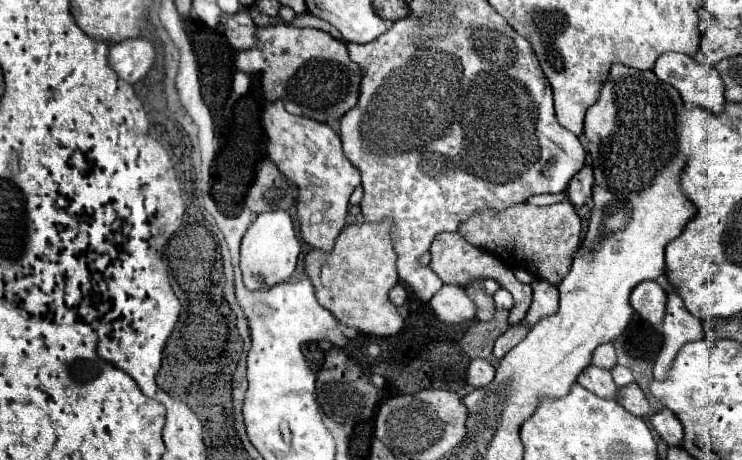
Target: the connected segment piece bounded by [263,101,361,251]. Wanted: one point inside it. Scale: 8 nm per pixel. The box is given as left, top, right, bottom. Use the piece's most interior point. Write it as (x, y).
(309, 153)

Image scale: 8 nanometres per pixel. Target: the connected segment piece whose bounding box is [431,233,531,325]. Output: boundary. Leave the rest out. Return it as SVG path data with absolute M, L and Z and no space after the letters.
M441 233L441 235L435 237L435 241L431 243L431 269L441 277L443 283L461 285L461 287L467 287L469 283L479 281L483 277L489 277L489 279L497 281L515 299L515 307L509 313L509 325L517 325L519 321L523 321L525 315L527 315L527 311L529 311L529 305L531 305L531 287L525 287L525 285L517 283L511 267L507 267L497 255L469 245L459 233Z

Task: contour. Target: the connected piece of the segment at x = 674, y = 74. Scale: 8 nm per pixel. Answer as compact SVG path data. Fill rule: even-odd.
M663 53L657 59L653 71L661 81L673 85L681 93L685 105L703 107L703 109L707 109L707 111L711 111L715 115L721 115L725 111L725 85L723 85L723 81L721 81L715 67L703 65L697 59L681 55L681 53Z

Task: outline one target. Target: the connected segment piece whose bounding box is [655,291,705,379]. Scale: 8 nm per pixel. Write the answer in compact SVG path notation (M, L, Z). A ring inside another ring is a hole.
M671 291L669 297L667 297L667 313L665 313L665 319L661 323L661 331L663 331L665 343L663 343L663 349L661 349L655 363L659 363L661 379L667 379L667 369L671 367L677 351L685 343L703 339L705 337L705 327L703 327L701 319L693 317L685 309L679 293Z

